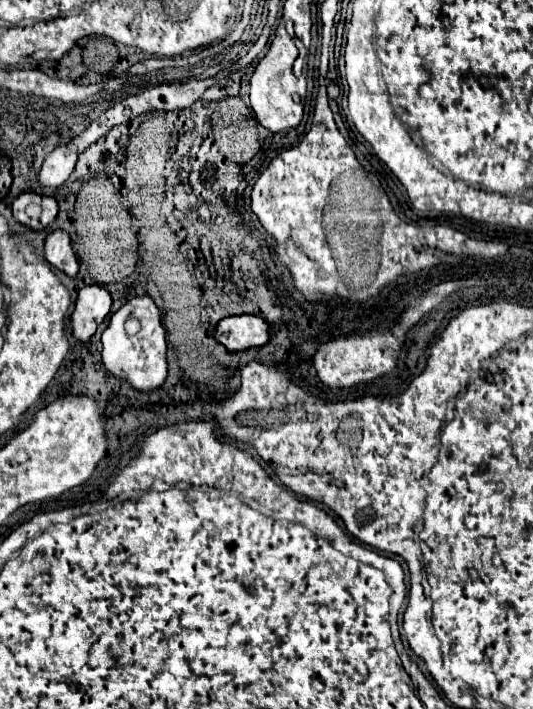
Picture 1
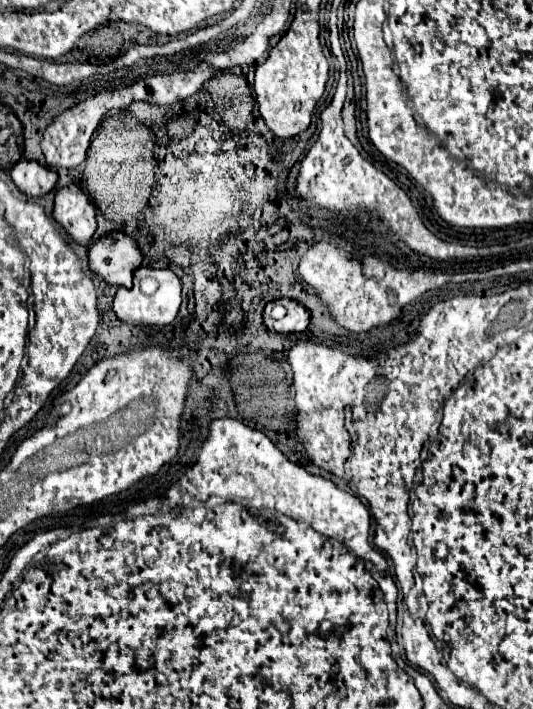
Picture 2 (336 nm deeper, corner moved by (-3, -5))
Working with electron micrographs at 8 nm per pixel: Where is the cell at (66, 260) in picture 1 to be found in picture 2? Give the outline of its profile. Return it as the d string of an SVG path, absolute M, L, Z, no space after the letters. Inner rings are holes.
M68 184L56 192L54 218L80 244L90 242L96 232L96 206L78 184Z

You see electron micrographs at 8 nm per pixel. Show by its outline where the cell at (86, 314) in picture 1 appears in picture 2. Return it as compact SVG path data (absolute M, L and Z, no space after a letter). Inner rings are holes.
M110 232L88 250L90 270L96 270L108 284L130 286L132 272L142 264L138 242L124 232Z

